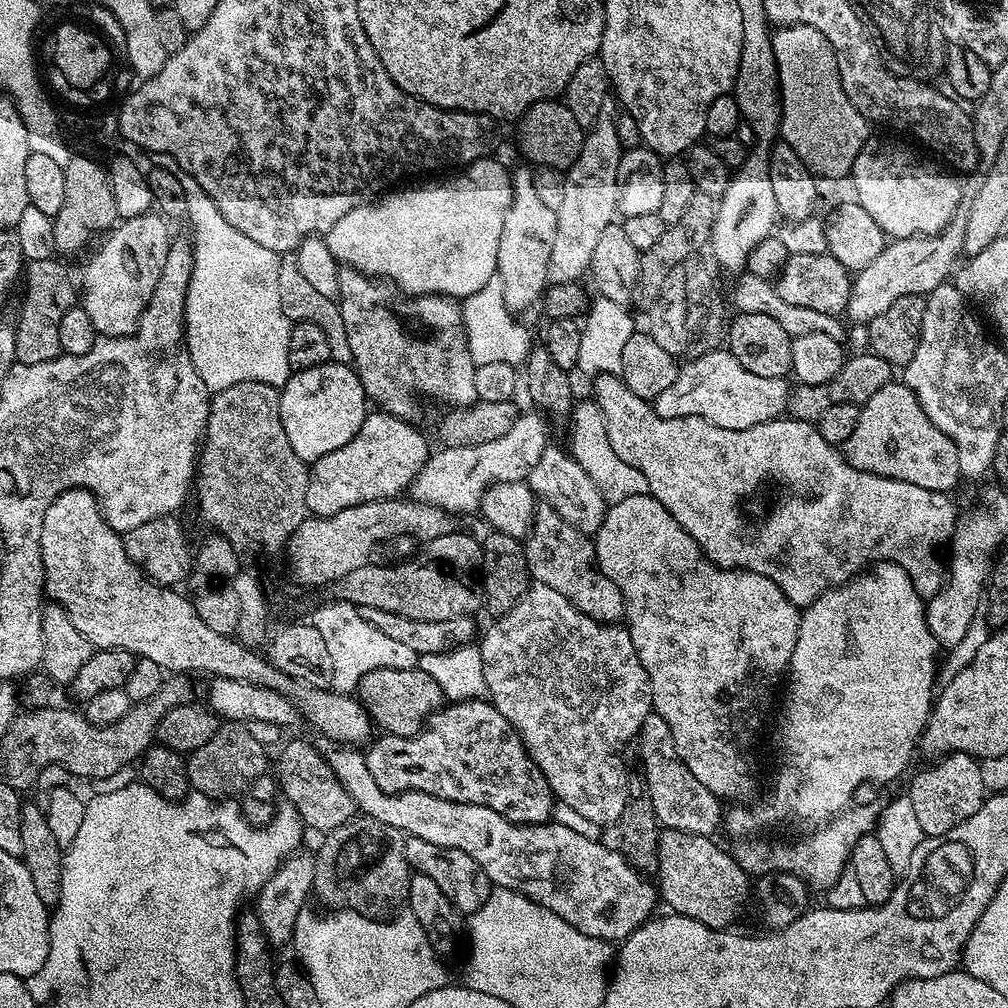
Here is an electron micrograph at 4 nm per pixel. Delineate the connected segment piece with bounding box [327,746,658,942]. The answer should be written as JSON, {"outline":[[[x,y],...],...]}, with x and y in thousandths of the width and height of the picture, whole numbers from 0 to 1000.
{"outline":[[[333,740],[328,744],[330,746],[324,747],[327,760],[360,809],[383,815],[383,819],[391,819],[402,829],[420,831],[422,835],[431,835],[431,839],[446,839],[446,843],[459,843],[470,851],[470,855],[474,855],[474,859],[478,859],[478,863],[482,863],[482,871],[486,871],[489,879],[510,883],[542,899],[554,907],[554,911],[565,915],[569,923],[577,923],[577,927],[594,933],[617,935],[652,904],[652,878],[640,866],[629,863],[616,845],[602,842],[594,832],[586,833],[551,815],[517,817],[507,809],[486,804],[486,800],[459,798],[422,786],[384,786],[375,780],[375,776],[371,776],[360,745],[349,740]]]}

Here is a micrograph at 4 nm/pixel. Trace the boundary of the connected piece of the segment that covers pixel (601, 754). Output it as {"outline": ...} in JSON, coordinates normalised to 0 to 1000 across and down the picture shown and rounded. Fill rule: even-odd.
{"outline":[[[529,578],[525,582],[524,588],[504,608],[491,612],[487,618],[488,620],[481,625],[480,632],[478,632],[478,627],[474,635],[474,642],[478,649],[478,669],[482,669],[482,681],[484,682],[483,693],[494,704],[494,708],[498,708],[498,712],[502,712],[502,716],[511,720],[513,728],[520,735],[522,744],[534,762],[538,764],[542,776],[548,782],[549,791],[555,797],[573,805],[578,811],[585,812],[585,814],[596,819],[612,816],[623,795],[625,777],[623,766],[619,763],[619,745],[622,744],[626,734],[628,737],[634,731],[637,716],[641,716],[641,712],[649,705],[645,673],[629,645],[629,637],[625,633],[622,622],[595,619],[589,613],[577,609],[577,605],[573,605],[573,601],[569,601],[561,591],[554,589],[554,585],[546,585],[546,581],[534,578]]]}

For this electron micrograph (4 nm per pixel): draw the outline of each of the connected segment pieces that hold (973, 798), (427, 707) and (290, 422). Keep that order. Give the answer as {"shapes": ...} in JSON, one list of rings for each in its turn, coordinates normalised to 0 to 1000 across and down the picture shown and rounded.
{"shapes":[[[[941,746],[939,750],[932,751],[922,762],[917,762],[905,774],[905,779],[899,782],[899,789],[907,799],[911,815],[918,829],[938,827],[938,823],[946,823],[962,808],[970,808],[976,798],[978,785],[974,776],[972,754],[960,750],[956,746]]],[[[416,661],[407,665],[367,665],[367,669],[357,674],[352,689],[364,704],[370,719],[387,730],[414,730],[421,725],[429,707],[434,706],[442,694],[435,677],[431,677],[431,673],[427,673],[427,669],[420,667]]],[[[326,359],[290,369],[278,386],[278,410],[292,450],[309,458],[327,450],[327,446],[335,446],[335,442],[343,442],[343,438],[355,431],[355,423],[359,423],[363,412],[361,401],[361,384],[352,364]]]]}

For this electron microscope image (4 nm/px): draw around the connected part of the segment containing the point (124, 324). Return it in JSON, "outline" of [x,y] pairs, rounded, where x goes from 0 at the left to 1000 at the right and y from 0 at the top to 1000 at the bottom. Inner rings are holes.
{"outline":[[[151,208],[137,216],[119,218],[102,235],[103,243],[88,256],[83,282],[81,278],[81,305],[89,312],[98,332],[129,333],[134,329],[145,300],[149,300],[149,292],[157,284],[157,272],[165,264],[169,241],[166,221],[162,213]]]}

